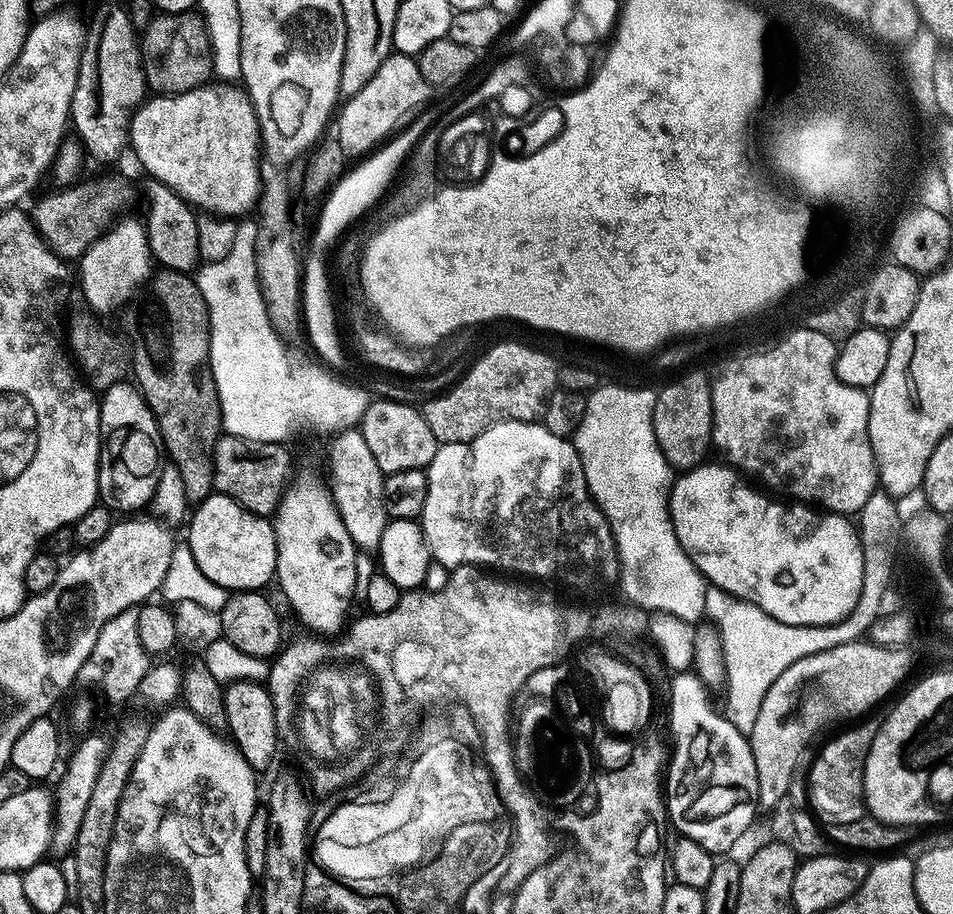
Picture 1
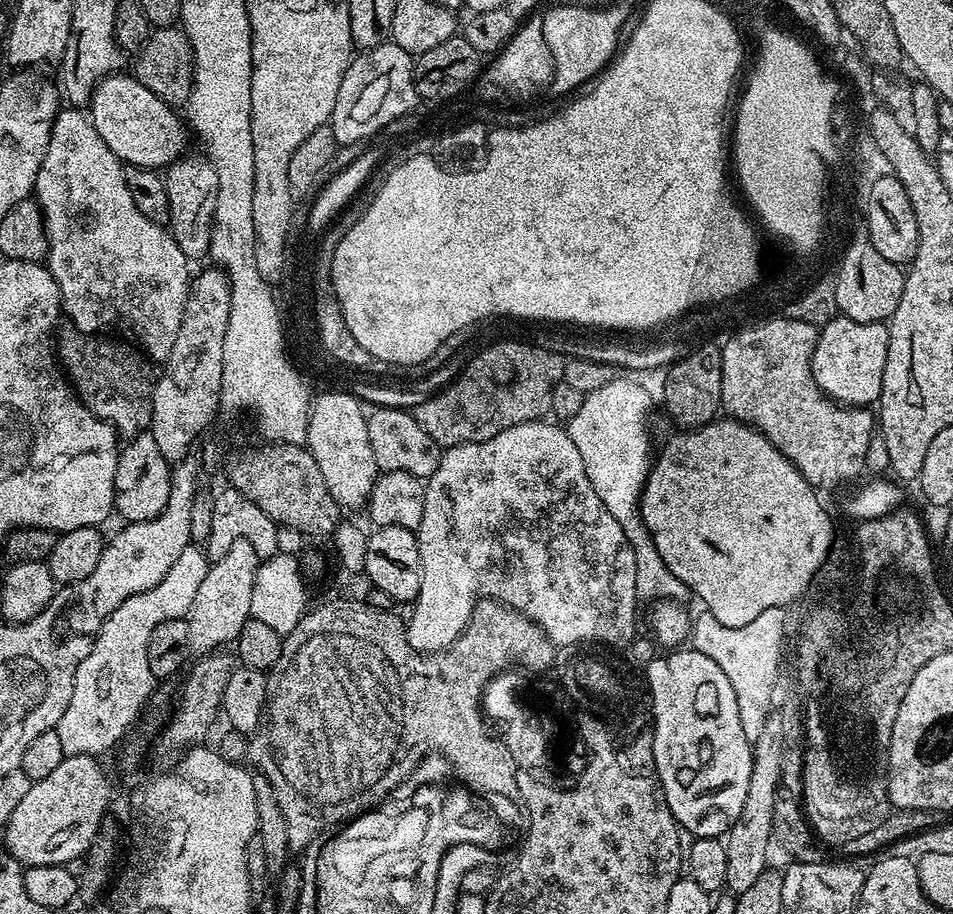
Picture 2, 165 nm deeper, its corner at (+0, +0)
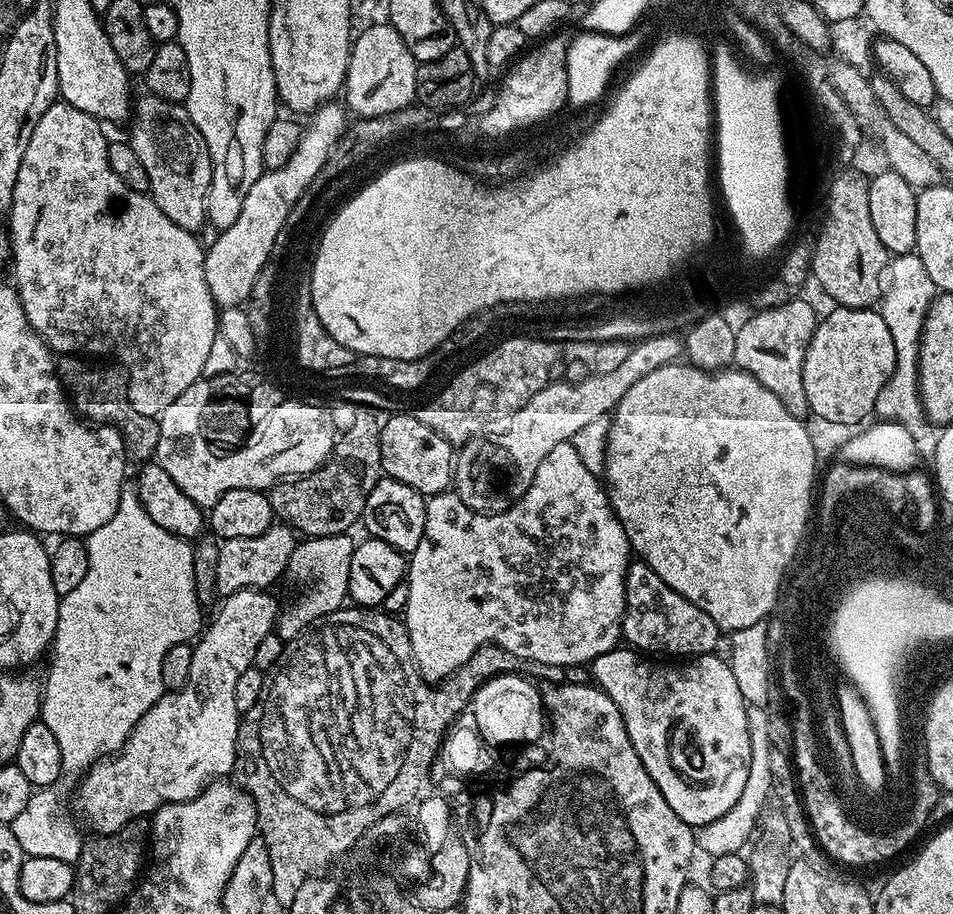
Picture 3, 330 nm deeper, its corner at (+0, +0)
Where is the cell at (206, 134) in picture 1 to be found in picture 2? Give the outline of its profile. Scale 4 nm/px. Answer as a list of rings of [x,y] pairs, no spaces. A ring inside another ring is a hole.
[[[124,75],[107,76],[92,96],[90,119],[97,134],[125,165],[160,170],[177,163],[183,157],[180,155],[188,144],[188,136],[190,137],[185,121],[180,121],[172,113],[175,112],[173,105],[162,102],[154,94],[150,94],[146,86],[139,84],[135,75]]]

